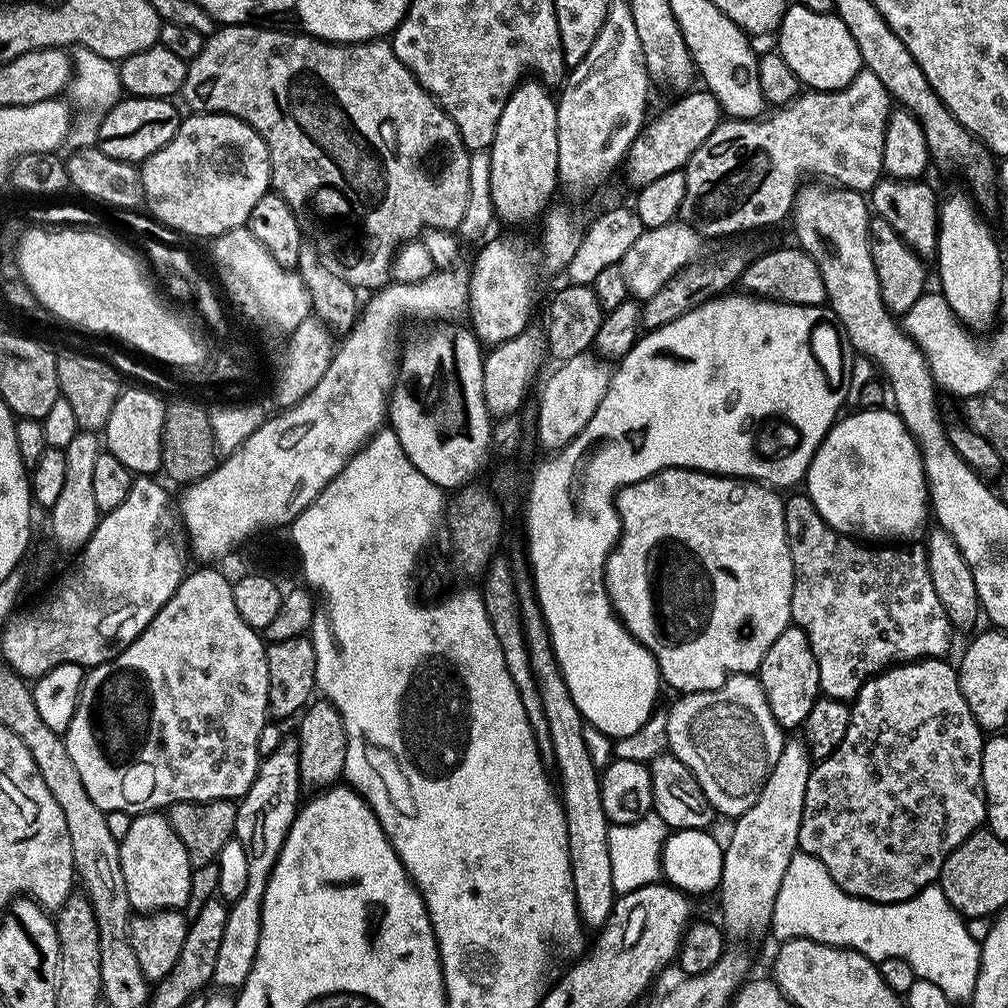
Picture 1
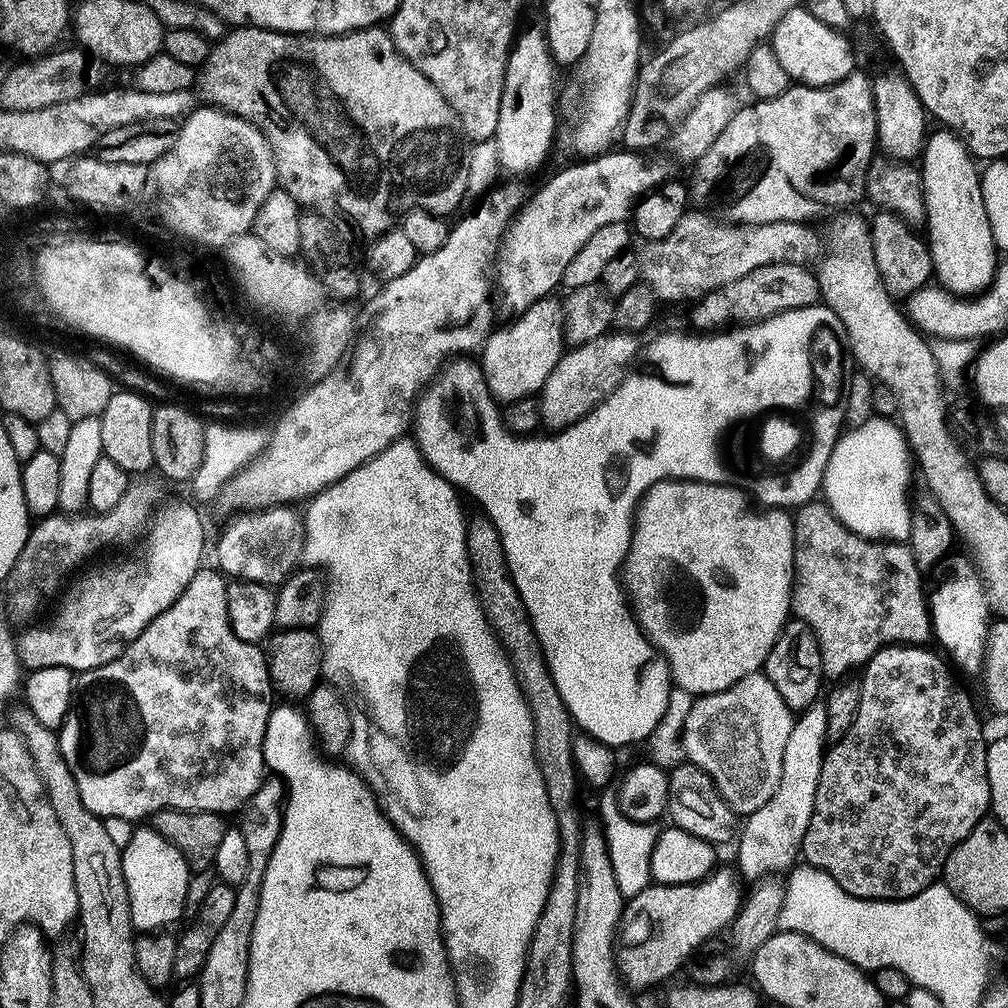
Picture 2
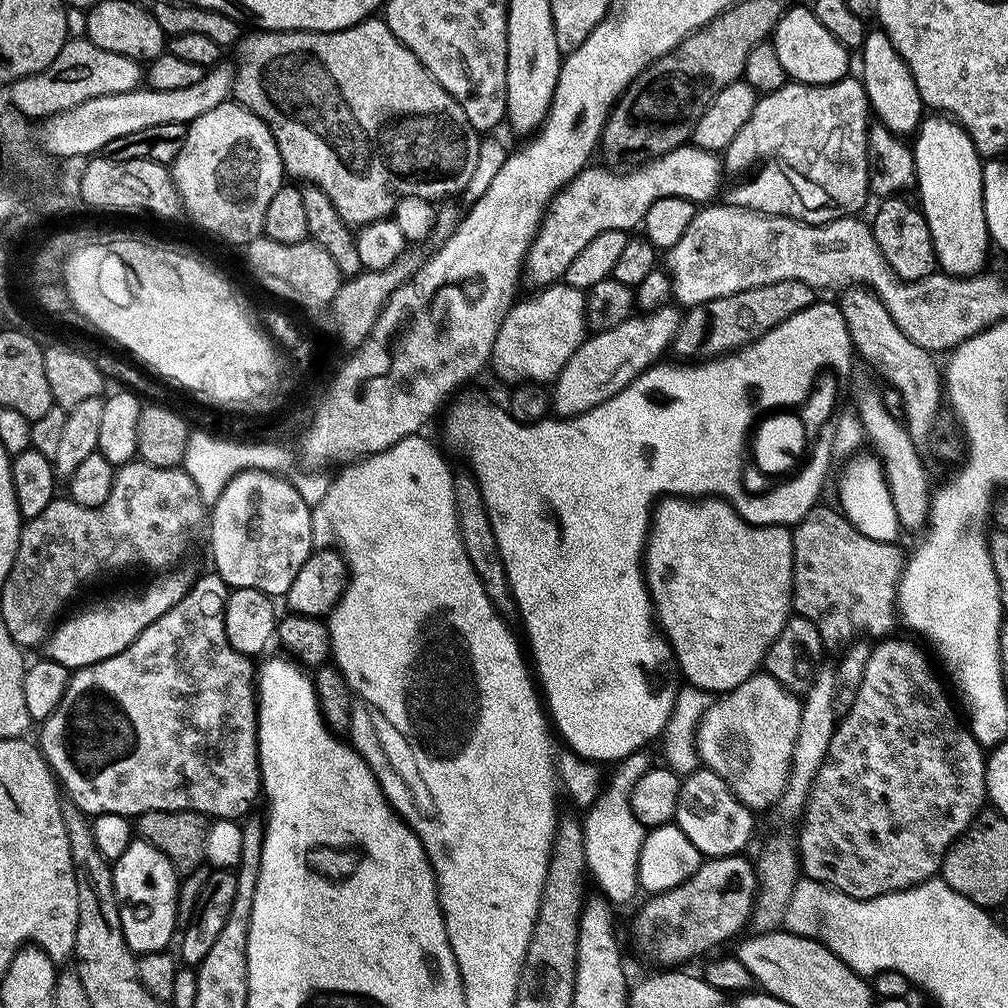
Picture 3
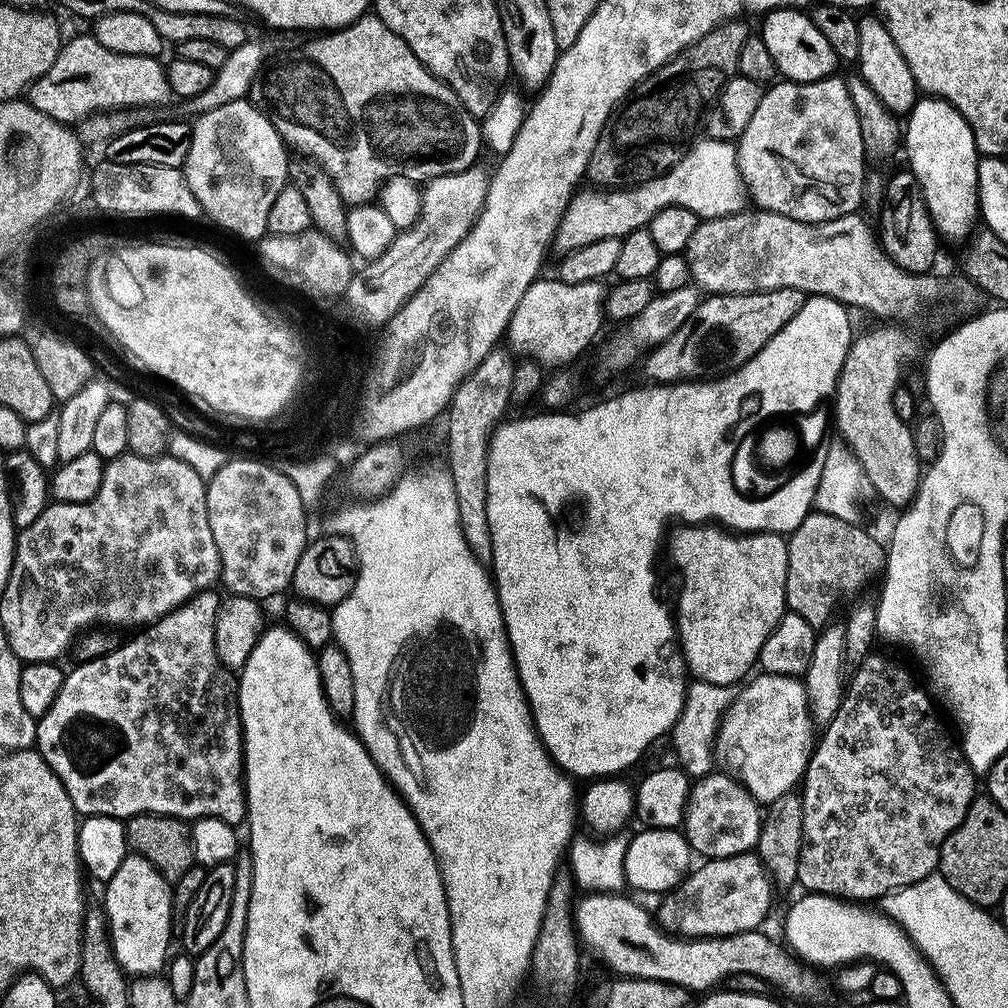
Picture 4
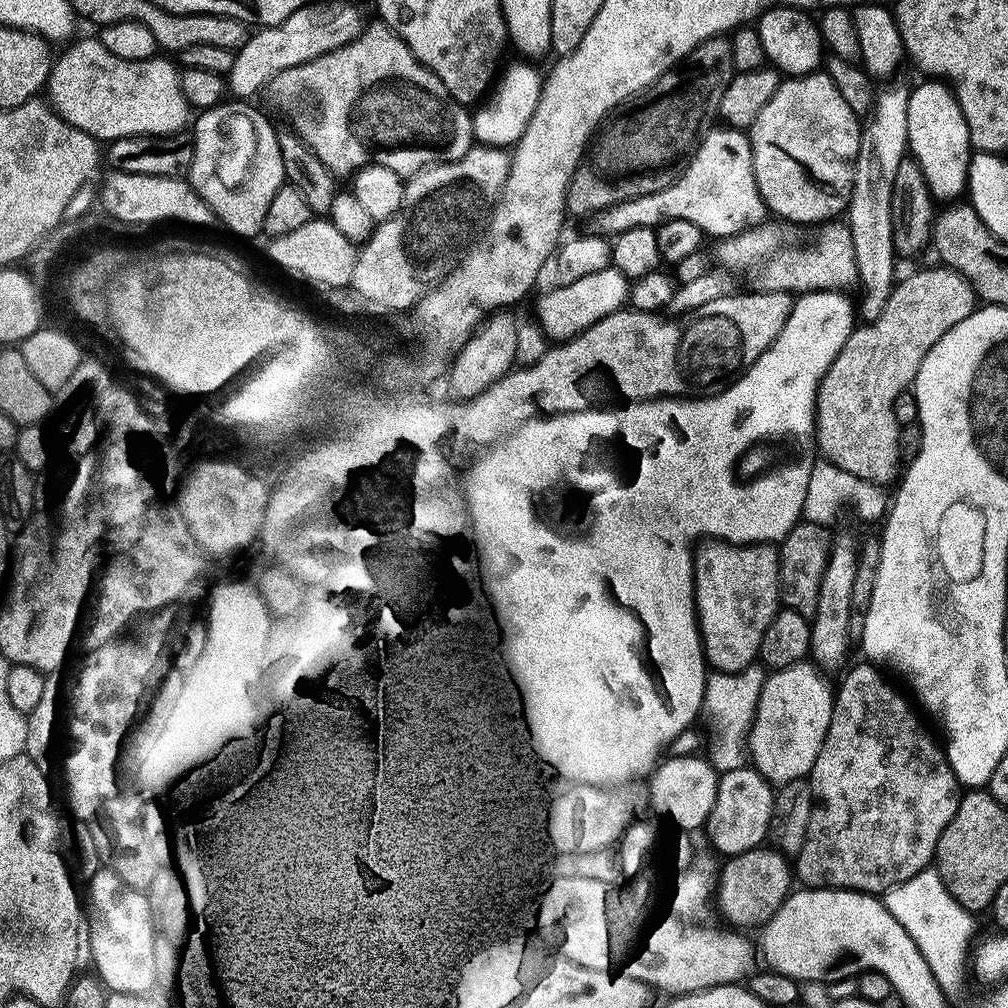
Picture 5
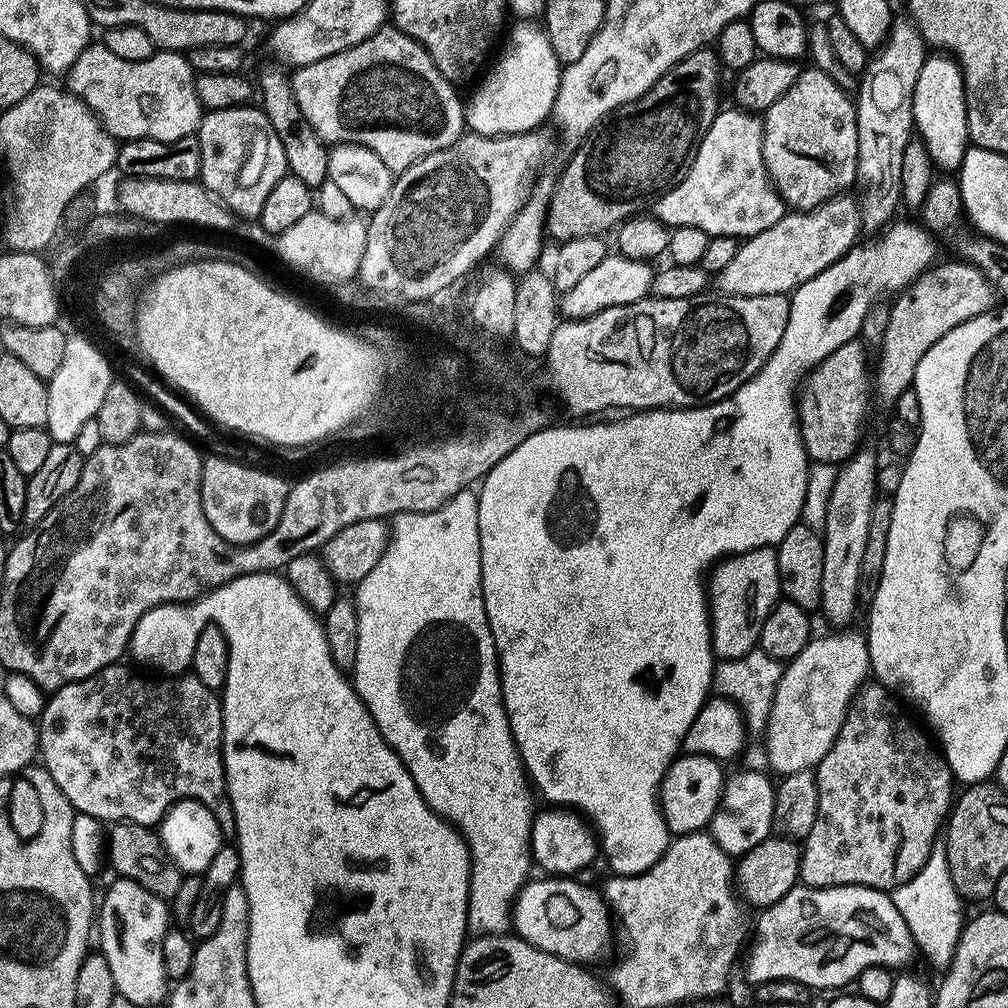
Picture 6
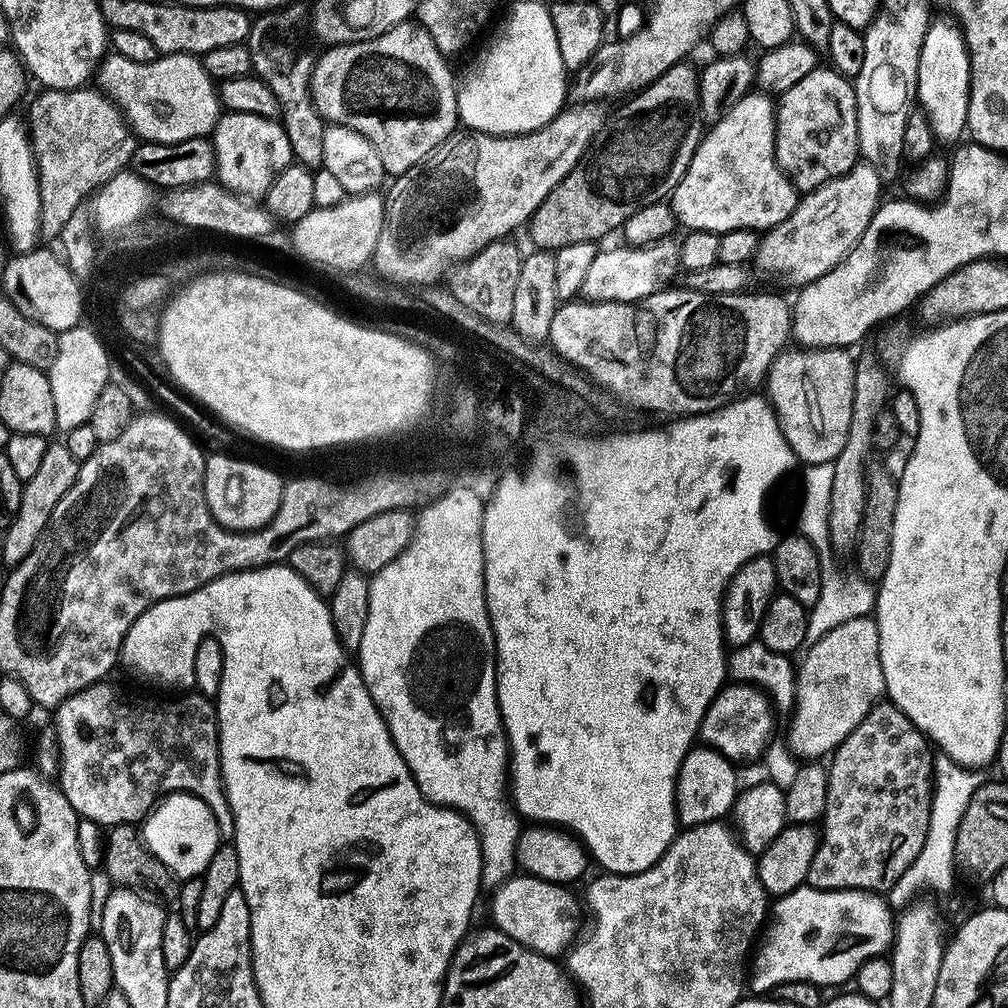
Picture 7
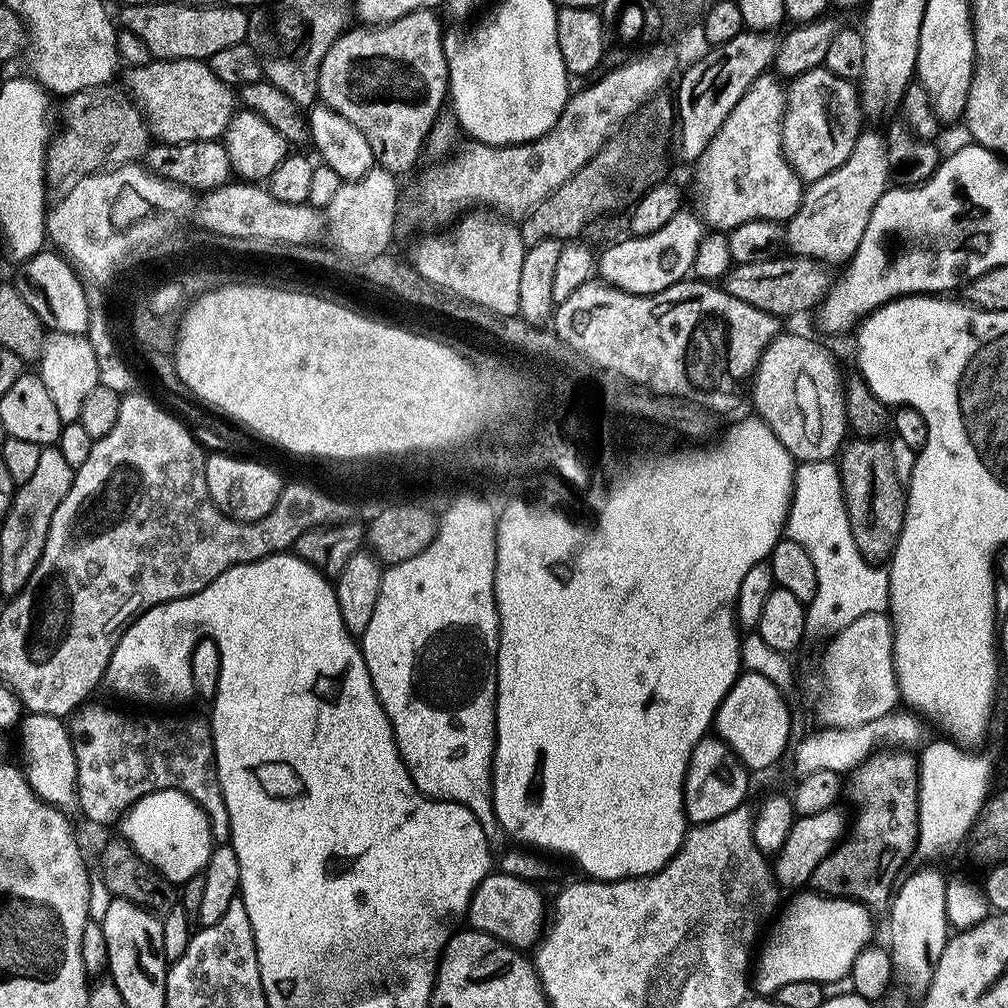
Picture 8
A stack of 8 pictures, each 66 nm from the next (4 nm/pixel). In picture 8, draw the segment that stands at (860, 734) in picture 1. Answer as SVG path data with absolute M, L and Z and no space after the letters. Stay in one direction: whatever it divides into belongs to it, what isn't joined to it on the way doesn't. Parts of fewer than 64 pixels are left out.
M877 750L852 769L846 796L857 804L856 817L851 817L846 835L832 853L818 862L811 887L825 896L856 900L872 910L887 909L898 877L905 871L904 863L916 851L919 793L920 762L911 751Z

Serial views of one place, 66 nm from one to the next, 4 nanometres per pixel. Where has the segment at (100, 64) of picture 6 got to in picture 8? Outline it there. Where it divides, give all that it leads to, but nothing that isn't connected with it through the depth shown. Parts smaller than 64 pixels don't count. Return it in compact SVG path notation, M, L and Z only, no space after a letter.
M157 60L146 66L129 67L123 87L144 114L151 135L166 144L191 140L220 140L234 113L238 100L208 69L203 60Z

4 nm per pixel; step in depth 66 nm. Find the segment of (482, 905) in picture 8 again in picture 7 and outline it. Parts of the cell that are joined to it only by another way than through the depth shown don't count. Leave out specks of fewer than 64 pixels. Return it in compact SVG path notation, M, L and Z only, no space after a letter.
M513 874L491 893L492 920L491 927L505 932L514 938L516 944L541 952L543 956L553 958L560 955L577 939L576 919L582 912L582 904L576 901L571 887L552 884L540 877L527 874Z

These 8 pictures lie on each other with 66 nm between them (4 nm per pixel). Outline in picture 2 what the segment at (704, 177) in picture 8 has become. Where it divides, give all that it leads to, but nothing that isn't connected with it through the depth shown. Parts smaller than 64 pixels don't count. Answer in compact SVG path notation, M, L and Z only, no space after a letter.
M632 150L616 151L581 159L581 164L554 173L509 224L494 272L498 304L512 312L508 314L525 312L534 302L551 297L552 291L563 285L566 266L574 262L574 254L594 238L594 230L625 223L647 192L669 183L672 168L666 161L647 160L647 155Z

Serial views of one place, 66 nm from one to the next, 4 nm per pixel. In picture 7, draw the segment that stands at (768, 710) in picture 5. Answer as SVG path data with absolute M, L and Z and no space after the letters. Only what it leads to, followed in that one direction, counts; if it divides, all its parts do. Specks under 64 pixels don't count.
M871 615L850 618L842 626L834 626L807 652L804 661L798 664L796 705L790 713L792 729L786 734L786 741L795 757L812 762L835 752L865 714L876 707L885 691L878 630Z

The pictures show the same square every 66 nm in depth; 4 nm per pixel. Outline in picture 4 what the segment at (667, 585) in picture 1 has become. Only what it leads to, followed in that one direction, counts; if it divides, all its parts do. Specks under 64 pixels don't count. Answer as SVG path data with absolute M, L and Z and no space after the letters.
M712 522L685 524L677 529L667 537L666 556L668 552L673 566L680 571L680 593L676 596L676 608L674 604L674 619L687 671L691 675L693 672L697 681L739 685L753 671L751 668L757 667L762 642L770 638L786 611L787 539L778 532L737 534Z

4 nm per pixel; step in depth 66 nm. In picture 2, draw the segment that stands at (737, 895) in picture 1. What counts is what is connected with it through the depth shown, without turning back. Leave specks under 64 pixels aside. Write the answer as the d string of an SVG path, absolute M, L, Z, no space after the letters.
M817 702L803 709L793 721L785 753L782 754L782 775L778 786L764 805L745 817L736 838L736 868L743 879L754 882L764 876L789 871L799 859L802 838L805 837L813 813L827 734L823 703Z

